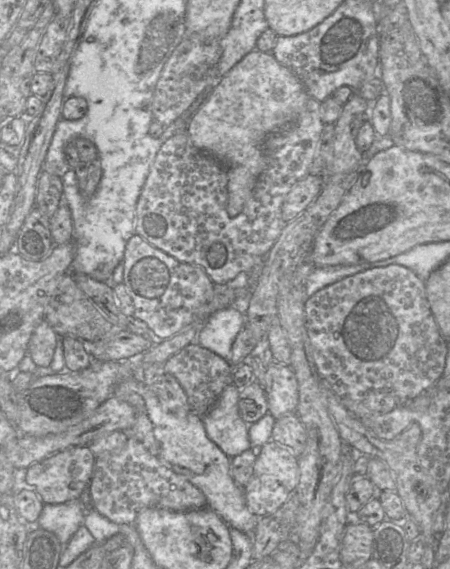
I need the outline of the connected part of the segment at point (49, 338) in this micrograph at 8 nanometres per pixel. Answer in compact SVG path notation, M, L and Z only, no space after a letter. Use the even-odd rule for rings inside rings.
M44 318L33 331L28 354L39 367L50 367L59 335Z

